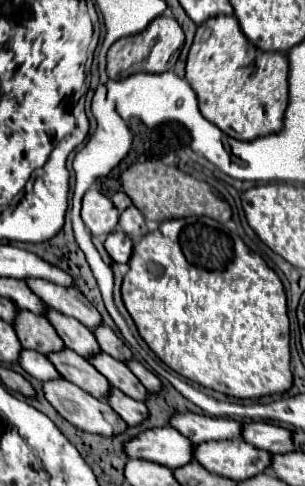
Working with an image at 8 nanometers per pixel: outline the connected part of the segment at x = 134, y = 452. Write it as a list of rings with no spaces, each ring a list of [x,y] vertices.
[[[174,427],[148,429],[140,437],[126,445],[126,453],[136,459],[154,461],[166,465],[168,469],[178,469],[194,461],[194,447],[188,437],[184,437]]]

